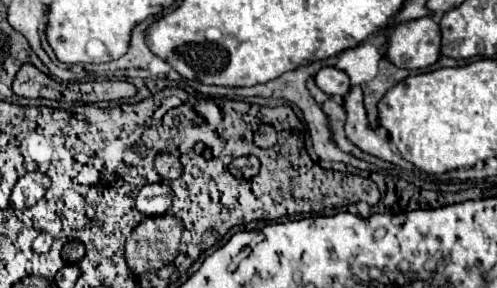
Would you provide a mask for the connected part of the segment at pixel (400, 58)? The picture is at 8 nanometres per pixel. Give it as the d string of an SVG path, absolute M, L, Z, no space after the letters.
M430 16L398 24L392 30L388 40L390 40L390 46L386 46L386 50L384 50L384 58L398 68L406 68L406 70L426 68L426 66L434 64L440 56L440 28Z

